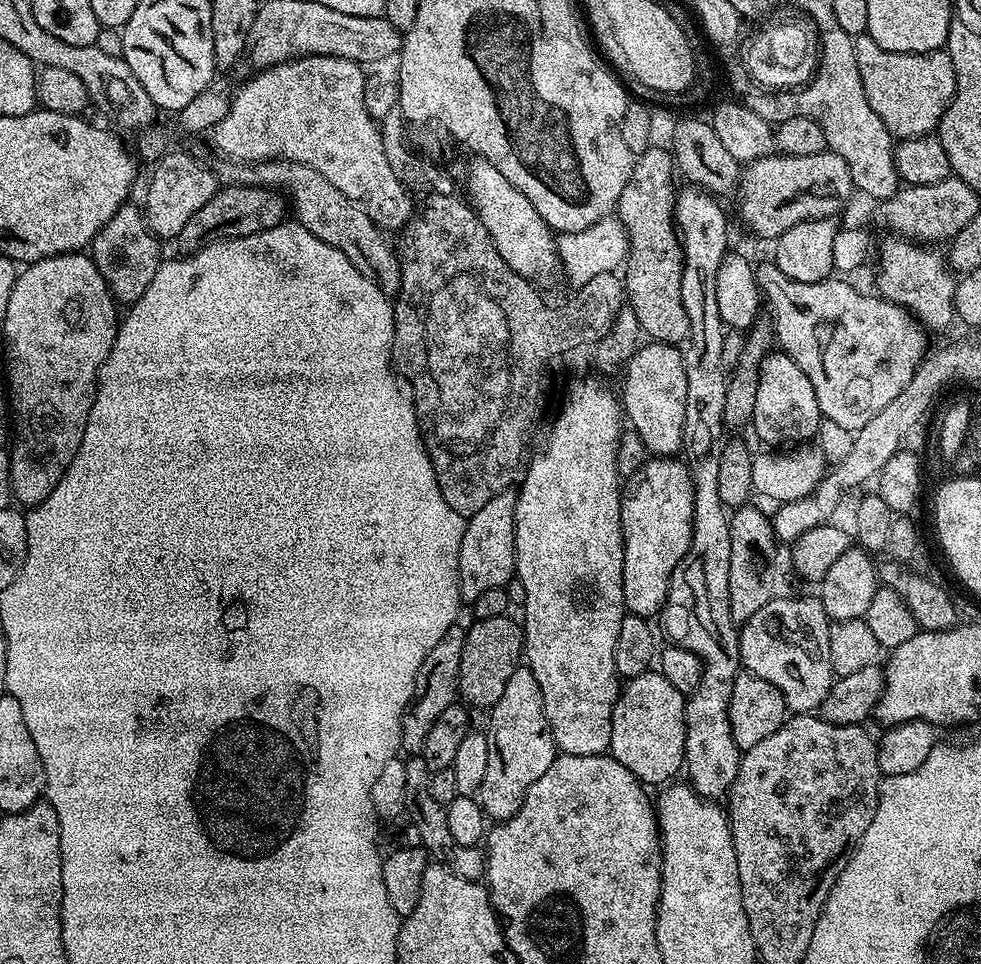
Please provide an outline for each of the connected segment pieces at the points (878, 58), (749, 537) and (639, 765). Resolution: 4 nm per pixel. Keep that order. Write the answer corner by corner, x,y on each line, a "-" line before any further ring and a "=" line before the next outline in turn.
867,34
857,36
852,41
854,46
854,62
858,62
858,74
862,74
862,90
866,90
866,102
886,122
893,137
909,140
912,136
926,136
935,133
940,120
946,114
950,102
956,97
956,75
954,62
950,62
947,51
934,52
891,52
882,50
874,38
=
745,506
731,513
730,526
730,614
738,626
743,626
766,602
775,600
776,568
772,559
776,556
778,541
776,531
772,528
769,513
760,508
=
649,670
627,681
620,689
612,711
610,755
645,786
664,786
684,768
684,701
686,697
658,670

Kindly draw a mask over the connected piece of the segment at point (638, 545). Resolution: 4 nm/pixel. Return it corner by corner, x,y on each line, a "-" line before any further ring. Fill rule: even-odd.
649,458
633,476
627,477
620,498
620,525
624,539
624,607
633,616
652,618
664,607
668,598
668,583
678,562
692,545
692,519
694,518
694,490
687,463
680,458

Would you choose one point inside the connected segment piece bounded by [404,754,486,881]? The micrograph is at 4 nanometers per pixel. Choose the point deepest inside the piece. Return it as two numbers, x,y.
429,817

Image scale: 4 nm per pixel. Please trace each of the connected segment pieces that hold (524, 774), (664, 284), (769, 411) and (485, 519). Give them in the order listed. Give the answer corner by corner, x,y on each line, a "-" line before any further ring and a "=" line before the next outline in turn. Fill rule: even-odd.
527,666
516,668
514,674
510,674
510,682
506,682
502,698
490,709
490,716
492,721
486,727
490,758
486,761
486,775
482,777
478,799
489,821
503,822
518,814
530,786
550,770
558,749
548,729
538,678
534,678
=
649,147
647,150
635,157
632,173
626,182
626,186
622,190
620,200
616,203
615,215
620,220
622,226
628,235
628,259
622,268
622,283
626,293
627,307
632,308
634,314
637,315
637,320
640,323
641,333
649,341
657,344
675,344
683,345
688,338
690,330
690,318
686,318
686,306
682,306
682,270
684,269
684,247
680,245
680,234
676,227
676,194
678,191
677,185
672,185
672,172
674,176
674,161
665,149
=
782,350
773,351
761,364
760,381
758,382
758,396
754,407
753,418
750,423
751,430
756,431
756,436
764,446
796,446
801,442
817,435
820,430
820,407
818,398
814,394
814,386
810,386
810,378
798,370
798,366
=
516,492
498,493
482,510
467,517
458,554
460,599
465,605
475,604
486,590
503,588
516,574

